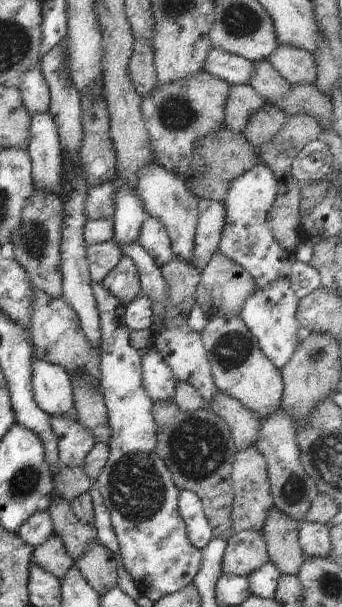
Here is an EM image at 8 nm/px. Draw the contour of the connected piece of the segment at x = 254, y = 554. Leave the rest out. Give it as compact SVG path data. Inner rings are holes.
M256 531L234 533L228 540L221 564L222 573L249 577L269 562L263 536Z

